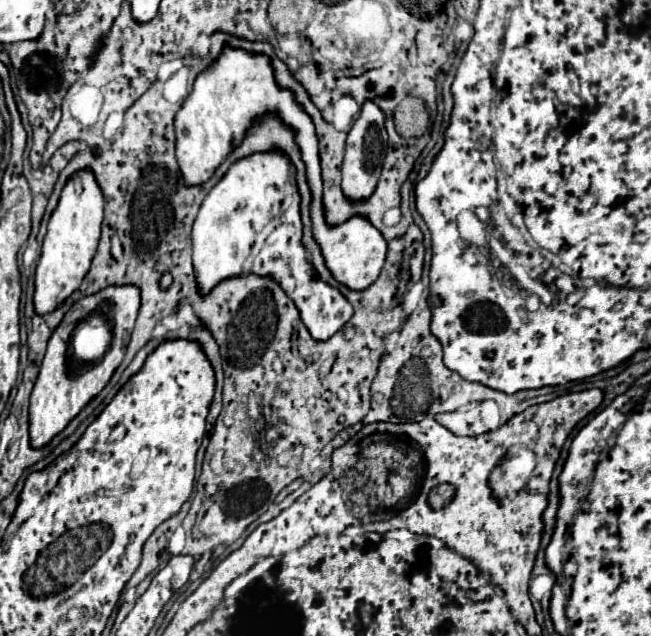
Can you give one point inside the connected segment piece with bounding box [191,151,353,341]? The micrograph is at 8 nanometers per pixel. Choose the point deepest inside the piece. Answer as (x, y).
(249, 223)

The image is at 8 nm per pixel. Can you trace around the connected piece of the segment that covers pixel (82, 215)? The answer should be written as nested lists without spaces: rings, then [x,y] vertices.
[[[81,171],[73,175],[59,199],[57,209],[51,215],[49,231],[43,241],[43,251],[37,261],[35,271],[35,313],[45,315],[63,305],[63,301],[79,289],[83,275],[87,275],[91,267],[91,259],[95,257],[99,235],[103,221],[103,193],[91,171]]]

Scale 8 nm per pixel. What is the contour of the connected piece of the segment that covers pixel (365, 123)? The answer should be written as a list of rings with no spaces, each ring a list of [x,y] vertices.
[[[367,101],[363,105],[359,119],[353,123],[353,127],[347,135],[347,151],[345,151],[345,159],[343,159],[341,187],[343,187],[343,195],[353,203],[369,199],[377,187],[377,181],[379,181],[379,175],[383,169],[383,157],[387,151],[387,131],[385,131],[383,119],[385,117],[383,117],[381,109],[373,101]]]

